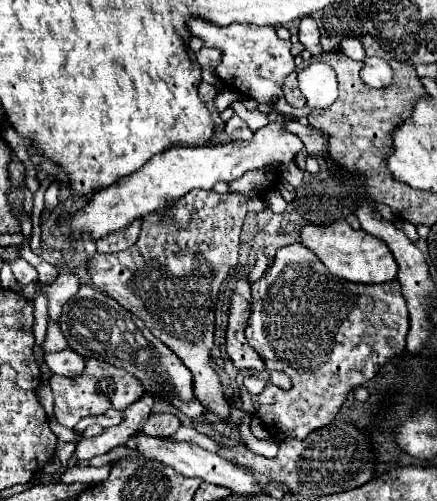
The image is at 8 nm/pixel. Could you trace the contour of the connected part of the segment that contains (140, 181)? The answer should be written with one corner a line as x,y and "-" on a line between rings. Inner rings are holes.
268,113
268,121
270,123
260,131
256,131
250,141
230,141
230,143
200,145
200,147
172,147
166,149
164,153
154,155
144,167
140,167
132,175
126,175
116,183
112,183
110,187
104,187
92,195
90,203
72,219
74,237
80,237
82,231
90,231
94,239
100,239
108,231
124,229
134,219
140,219
164,207
164,203
178,201
182,195
186,195
192,189
212,189
214,183
218,181
230,183
242,177
246,171
262,169
276,161
286,165
284,167
286,181
292,187
298,187
302,183
304,171
298,171
292,159
304,149
304,145
300,143
298,135
286,129
286,119
282,115

